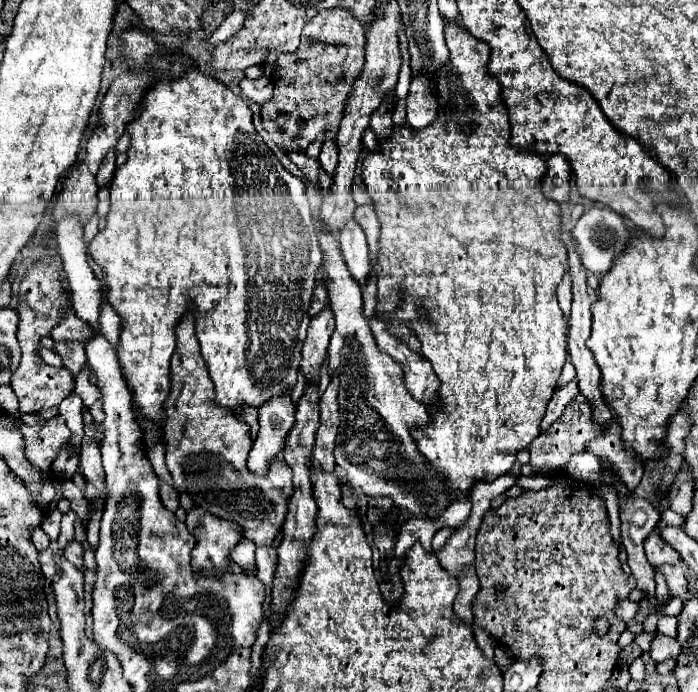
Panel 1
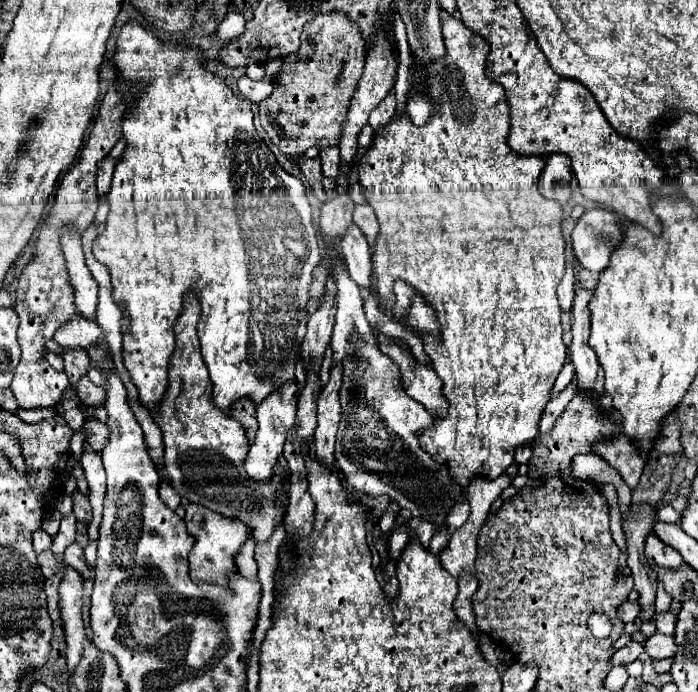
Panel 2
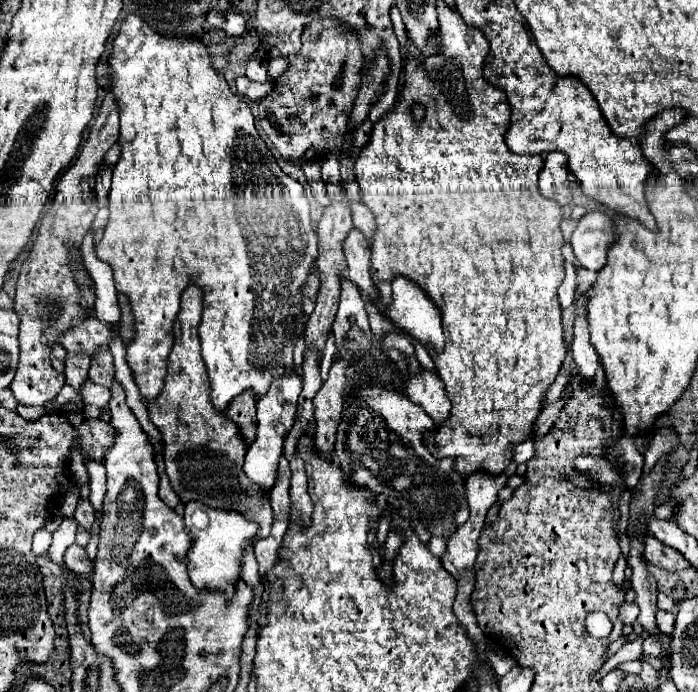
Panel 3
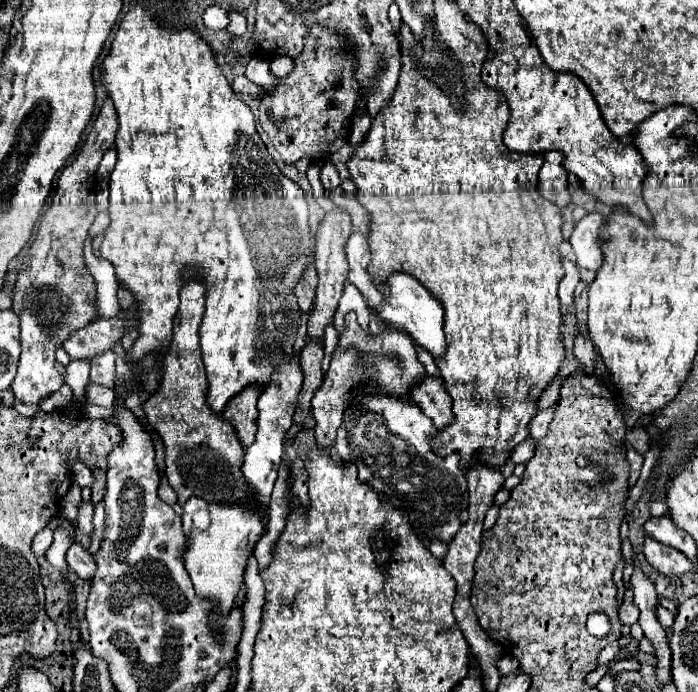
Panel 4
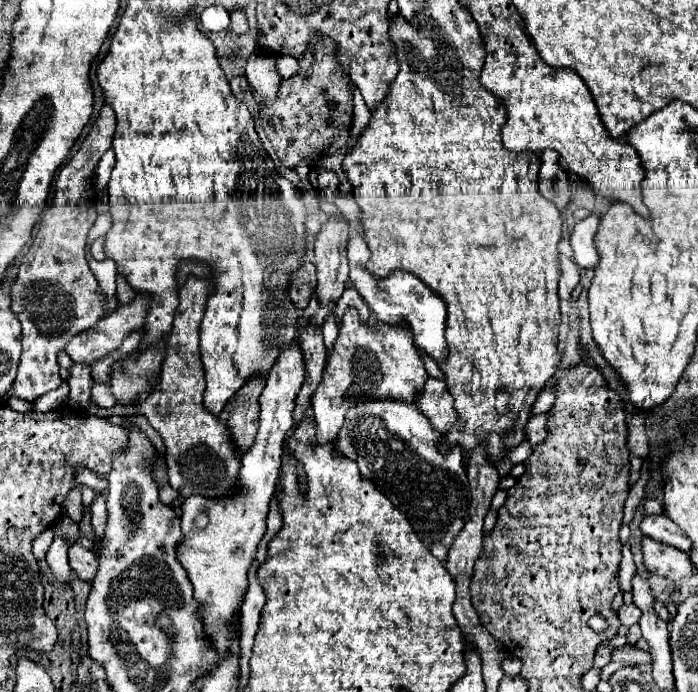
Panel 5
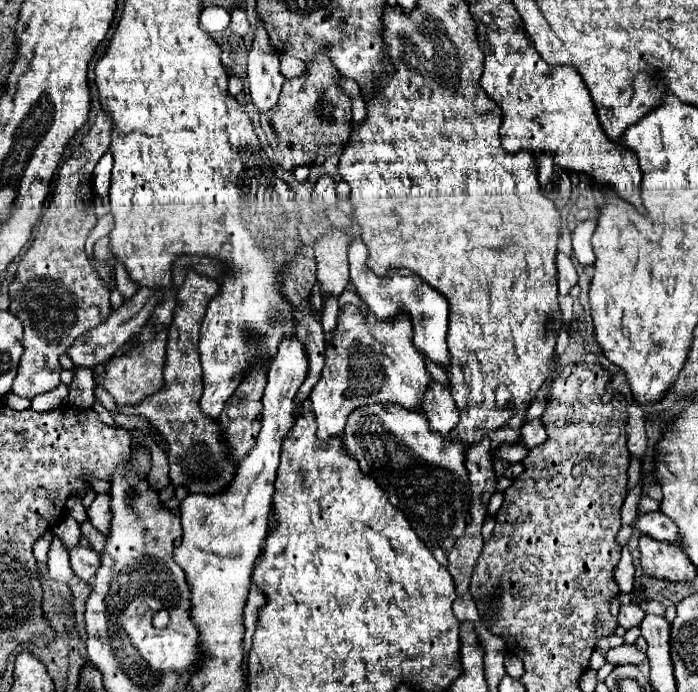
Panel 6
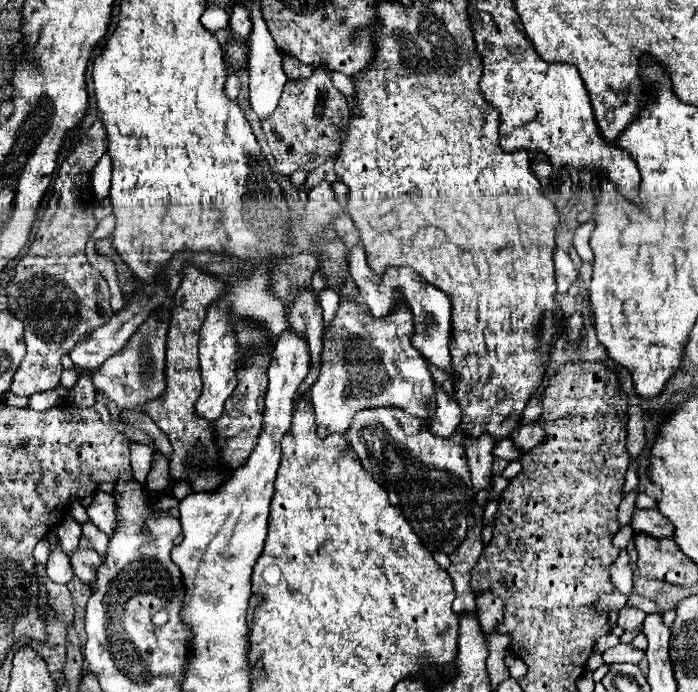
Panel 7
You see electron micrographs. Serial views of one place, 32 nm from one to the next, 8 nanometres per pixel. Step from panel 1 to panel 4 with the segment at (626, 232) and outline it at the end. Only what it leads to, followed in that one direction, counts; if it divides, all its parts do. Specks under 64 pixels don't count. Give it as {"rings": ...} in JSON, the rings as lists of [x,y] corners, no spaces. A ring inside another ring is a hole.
{"rings":[[[592,212],[586,218],[582,218],[570,236],[570,244],[576,254],[576,264],[580,268],[596,270],[602,264],[602,252],[598,246],[598,230],[604,222],[604,216]]]}

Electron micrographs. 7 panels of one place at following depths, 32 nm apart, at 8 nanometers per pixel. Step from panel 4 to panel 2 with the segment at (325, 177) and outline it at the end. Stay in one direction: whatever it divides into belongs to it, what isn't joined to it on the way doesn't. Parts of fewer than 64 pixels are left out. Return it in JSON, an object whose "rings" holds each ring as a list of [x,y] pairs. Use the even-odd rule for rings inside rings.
{"rings":[[[328,148],[328,152],[324,152],[324,156],[320,156],[320,160],[322,160],[322,174],[336,182],[338,174],[340,174],[340,154],[338,154],[338,148]]]}

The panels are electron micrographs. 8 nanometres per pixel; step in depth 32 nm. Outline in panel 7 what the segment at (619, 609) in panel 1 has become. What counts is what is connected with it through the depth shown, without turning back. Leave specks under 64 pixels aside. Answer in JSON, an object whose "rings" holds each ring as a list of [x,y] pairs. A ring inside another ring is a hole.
{"rings":[[[622,608],[618,614],[618,626],[626,632],[642,632],[644,630],[646,614],[638,608]]]}

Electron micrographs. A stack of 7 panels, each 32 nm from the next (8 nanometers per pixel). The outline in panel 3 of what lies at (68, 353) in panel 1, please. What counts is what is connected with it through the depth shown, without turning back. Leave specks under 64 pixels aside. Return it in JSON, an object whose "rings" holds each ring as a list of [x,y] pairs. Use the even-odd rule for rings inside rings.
{"rings":[[[70,356],[66,360],[66,384],[70,384],[78,394],[88,380],[88,370],[90,370],[90,356]]]}

